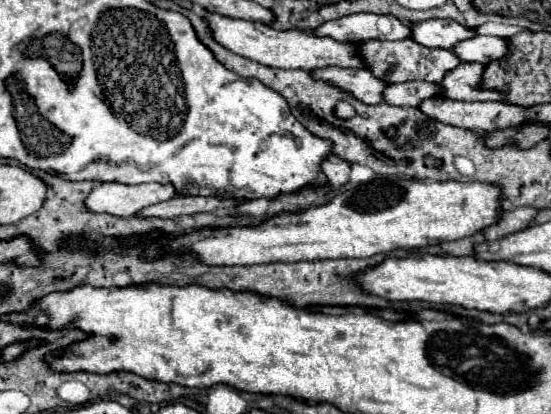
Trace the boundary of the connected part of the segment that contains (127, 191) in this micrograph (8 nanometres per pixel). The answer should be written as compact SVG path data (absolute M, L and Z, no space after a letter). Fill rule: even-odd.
M102 183L88 195L86 207L94 213L112 213L118 217L128 217L136 215L140 209L158 205L174 197L178 197L178 191L174 191L170 183L166 187L162 187L162 183Z

